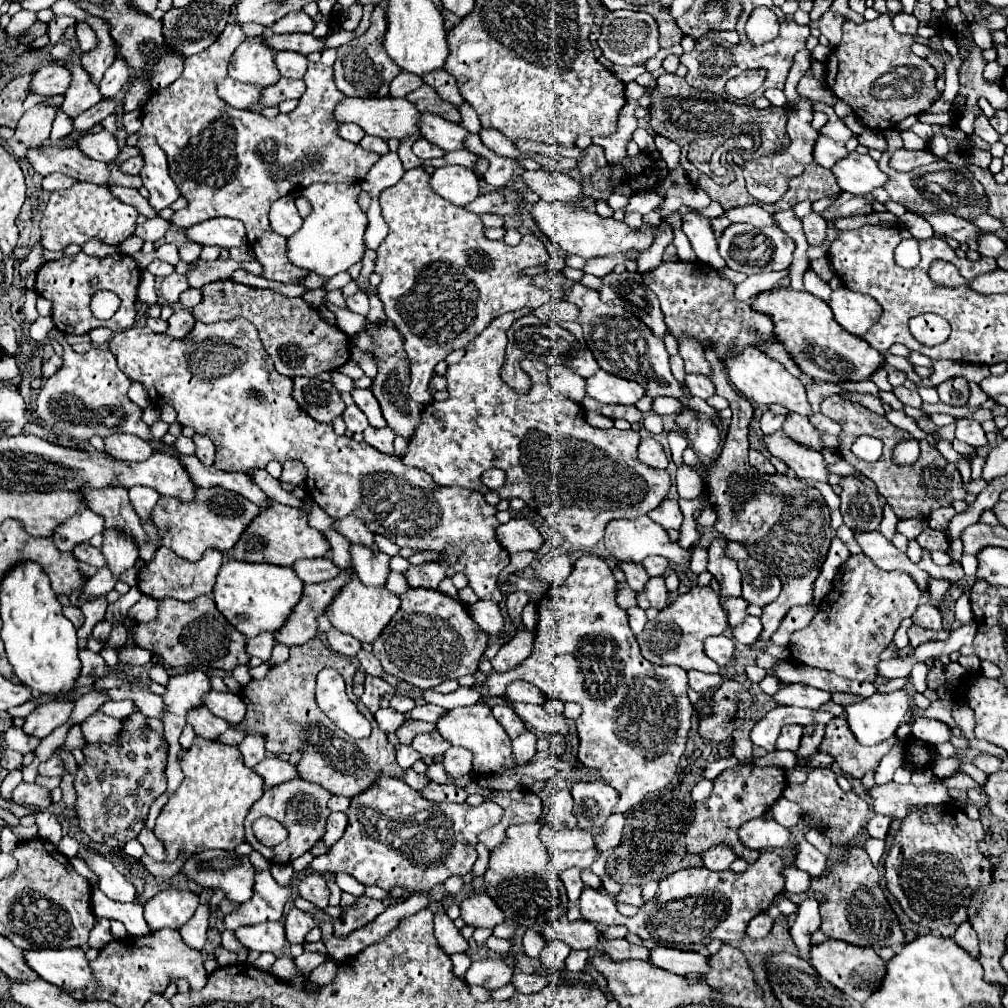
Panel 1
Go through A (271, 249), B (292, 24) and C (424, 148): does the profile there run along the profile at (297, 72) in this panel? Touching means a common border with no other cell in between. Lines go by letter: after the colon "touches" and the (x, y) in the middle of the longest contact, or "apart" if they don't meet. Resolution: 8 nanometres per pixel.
A: touches (306, 70)
B: apart
C: apart

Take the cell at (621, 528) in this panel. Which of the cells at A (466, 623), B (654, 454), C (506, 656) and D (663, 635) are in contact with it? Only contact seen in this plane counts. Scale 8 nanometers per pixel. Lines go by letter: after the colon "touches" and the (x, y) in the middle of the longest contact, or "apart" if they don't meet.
A: apart
B: apart
C: apart
D: apart

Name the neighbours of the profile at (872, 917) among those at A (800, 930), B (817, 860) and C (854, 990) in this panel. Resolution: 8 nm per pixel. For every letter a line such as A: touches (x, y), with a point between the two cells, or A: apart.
A: touches (820, 917)
B: touches (821, 875)
C: touches (853, 944)

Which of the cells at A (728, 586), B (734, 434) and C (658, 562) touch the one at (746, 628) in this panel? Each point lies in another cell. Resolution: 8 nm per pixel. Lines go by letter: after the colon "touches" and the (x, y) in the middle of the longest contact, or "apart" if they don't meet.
A: apart
B: touches (761, 632)
C: apart

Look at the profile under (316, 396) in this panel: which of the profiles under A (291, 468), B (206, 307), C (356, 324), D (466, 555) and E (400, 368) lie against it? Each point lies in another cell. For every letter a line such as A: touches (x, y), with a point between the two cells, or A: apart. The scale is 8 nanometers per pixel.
A: apart
B: touches (304, 376)
C: apart
D: touches (303, 409)
E: apart

